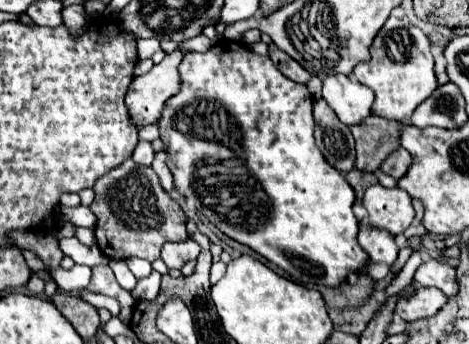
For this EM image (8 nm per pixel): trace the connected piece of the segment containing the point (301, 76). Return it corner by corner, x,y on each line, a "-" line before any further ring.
273,43
269,45
269,57
271,57
271,61
275,63
275,67
277,67
285,77
289,77
291,81
307,83
307,81
311,79
311,75
309,75
295,59
291,59
287,53
279,51

